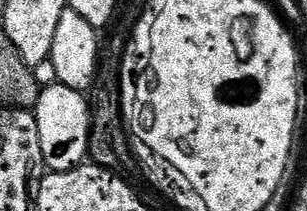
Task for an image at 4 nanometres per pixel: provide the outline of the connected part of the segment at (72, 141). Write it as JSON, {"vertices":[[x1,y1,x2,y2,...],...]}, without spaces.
{"vertices":[[63,82,54,83,50,86,43,86,38,96,36,104,36,114,38,123,42,127,42,148,46,154,45,166,51,172,69,171,71,167,79,166,83,162,82,158,90,155,90,129,94,125,92,114,92,103,86,99,81,90,77,87,68,87]]}

